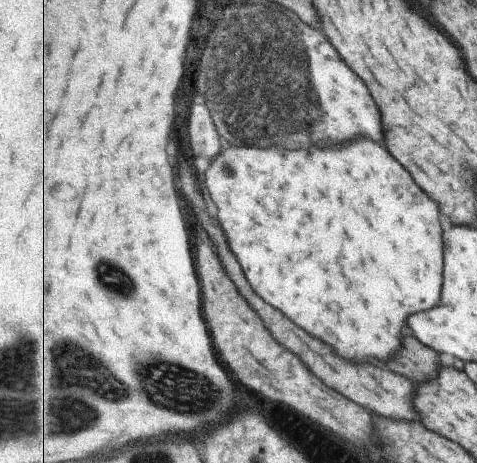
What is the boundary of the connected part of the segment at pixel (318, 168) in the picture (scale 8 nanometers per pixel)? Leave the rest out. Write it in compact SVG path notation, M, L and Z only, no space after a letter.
M357 137L355 142L345 142L345 146L331 146L331 148L301 148L301 150L285 150L285 146L241 146L224 144L222 151L212 160L204 174L215 208L217 218L225 228L229 244L241 260L241 266L249 278L249 282L257 282L257 294L261 294L269 304L281 308L293 322L305 328L309 334L329 342L337 348L337 352L351 360L387 360L401 348L401 332L407 324L407 318L415 312L432 309L443 301L444 284L444 230L441 228L441 212L439 204L431 200L425 190L413 180L411 172L397 162L385 146L371 138Z

